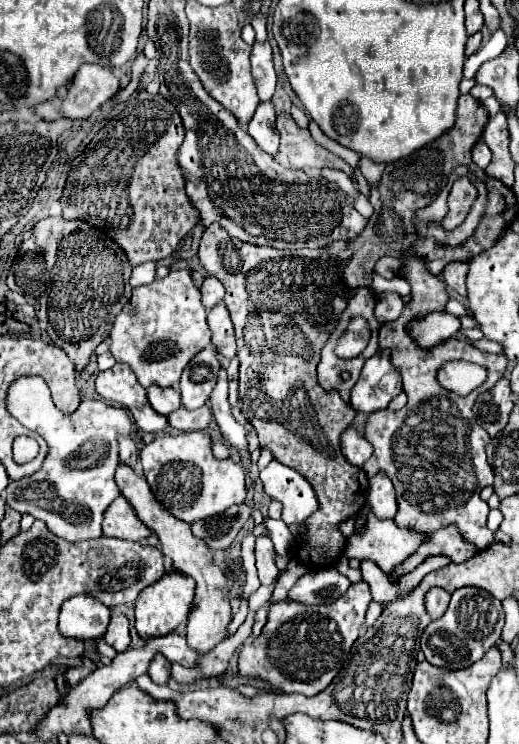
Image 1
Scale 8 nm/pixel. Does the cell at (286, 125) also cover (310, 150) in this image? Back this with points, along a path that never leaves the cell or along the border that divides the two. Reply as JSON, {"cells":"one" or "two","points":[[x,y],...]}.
{"cells":"one","points":[[297,138]]}

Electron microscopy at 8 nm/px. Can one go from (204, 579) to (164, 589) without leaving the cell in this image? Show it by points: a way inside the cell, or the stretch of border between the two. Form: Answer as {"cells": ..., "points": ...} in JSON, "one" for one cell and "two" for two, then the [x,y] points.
{"cells":"two","points":[[175,571],[180,572],[185,576],[190,576],[195,581],[193,609],[191,610],[191,615],[190,618],[187,620],[186,625]]}

